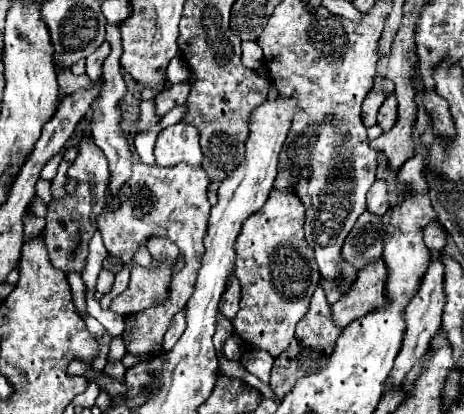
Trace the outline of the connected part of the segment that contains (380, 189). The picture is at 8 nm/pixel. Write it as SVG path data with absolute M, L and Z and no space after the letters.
M376 179L376 183L370 187L370 191L368 191L368 209L372 213L378 213L378 215L384 215L390 209L386 181Z

